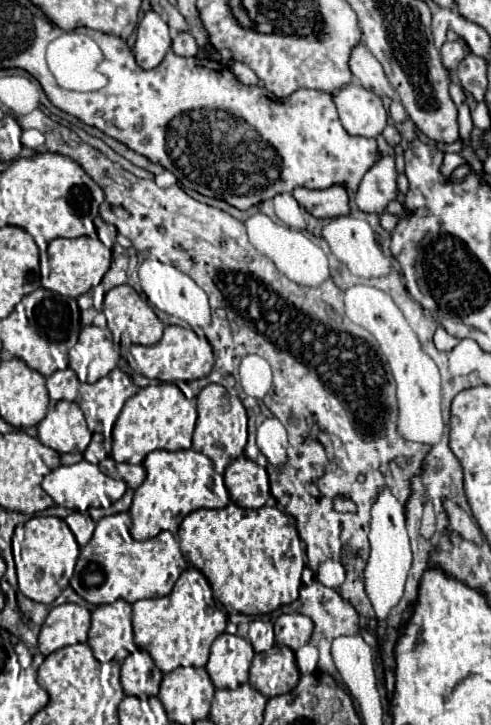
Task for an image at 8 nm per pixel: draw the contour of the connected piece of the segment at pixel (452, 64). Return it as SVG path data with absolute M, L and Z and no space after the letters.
M447 41L443 47L441 47L441 57L443 57L443 65L447 69L457 69L459 61L465 57L465 47L459 43L459 41Z

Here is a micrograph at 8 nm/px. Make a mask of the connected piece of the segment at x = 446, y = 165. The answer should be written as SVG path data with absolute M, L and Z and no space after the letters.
M445 153L445 159L443 159L443 165L441 165L441 173L443 175L451 175L457 167L465 165L467 161L459 155L459 153Z

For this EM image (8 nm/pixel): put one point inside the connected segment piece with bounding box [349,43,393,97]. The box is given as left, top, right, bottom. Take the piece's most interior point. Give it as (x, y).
(363, 65)

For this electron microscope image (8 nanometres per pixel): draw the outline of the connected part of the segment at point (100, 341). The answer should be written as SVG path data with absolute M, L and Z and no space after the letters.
M87 325L79 335L77 345L69 351L69 367L81 383L95 383L117 367L119 347L114 344L109 329Z

